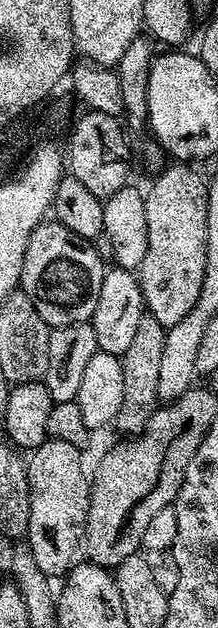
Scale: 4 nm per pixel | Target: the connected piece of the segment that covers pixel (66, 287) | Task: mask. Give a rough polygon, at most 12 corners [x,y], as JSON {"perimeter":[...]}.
{"perimeter":[[55,222],[26,242],[20,288],[49,328],[86,324],[106,264]]}

